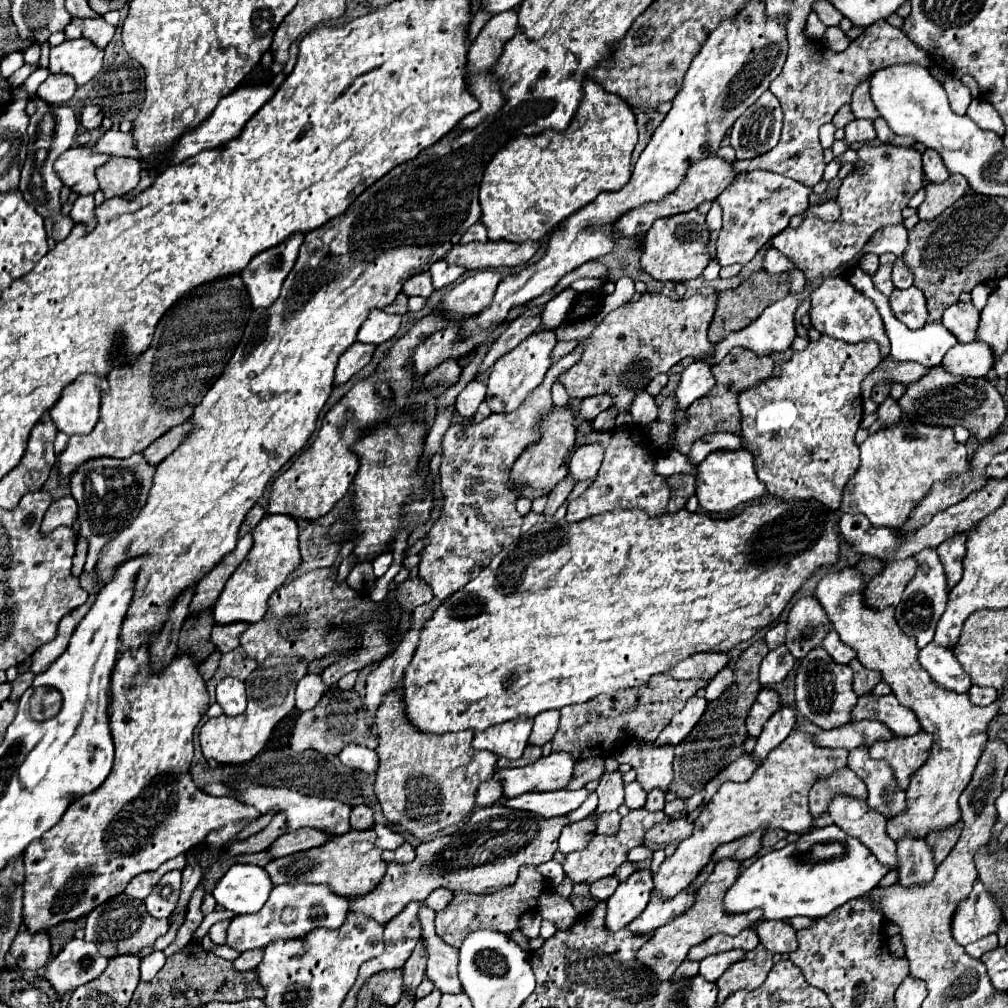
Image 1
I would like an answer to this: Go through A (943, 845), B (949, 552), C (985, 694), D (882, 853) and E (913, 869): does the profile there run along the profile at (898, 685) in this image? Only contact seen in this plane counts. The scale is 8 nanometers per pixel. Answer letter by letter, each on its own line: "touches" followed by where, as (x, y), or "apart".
A: touches (943, 829)
B: apart
C: touches (978, 704)
D: touches (887, 832)
E: touches (910, 836)

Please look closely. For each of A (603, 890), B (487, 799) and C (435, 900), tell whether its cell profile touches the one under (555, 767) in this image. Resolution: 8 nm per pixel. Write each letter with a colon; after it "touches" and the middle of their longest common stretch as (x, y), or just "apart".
A: apart
B: touches (502, 783)
C: apart

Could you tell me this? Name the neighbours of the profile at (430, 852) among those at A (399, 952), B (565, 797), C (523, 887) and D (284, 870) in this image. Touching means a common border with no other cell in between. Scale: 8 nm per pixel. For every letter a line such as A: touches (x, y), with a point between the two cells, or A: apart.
A: touches (402, 910)
B: touches (531, 812)
C: touches (496, 890)
D: touches (372, 888)

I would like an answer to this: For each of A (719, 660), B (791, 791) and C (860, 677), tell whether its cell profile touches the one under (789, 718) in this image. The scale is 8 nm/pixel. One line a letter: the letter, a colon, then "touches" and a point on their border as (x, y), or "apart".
A: apart
B: touches (777, 746)
C: apart

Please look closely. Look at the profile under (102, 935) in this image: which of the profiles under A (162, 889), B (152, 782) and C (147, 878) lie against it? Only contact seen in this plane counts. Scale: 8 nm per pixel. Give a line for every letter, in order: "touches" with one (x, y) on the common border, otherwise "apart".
A: touches (151, 914)
B: touches (103, 902)
C: touches (132, 896)

